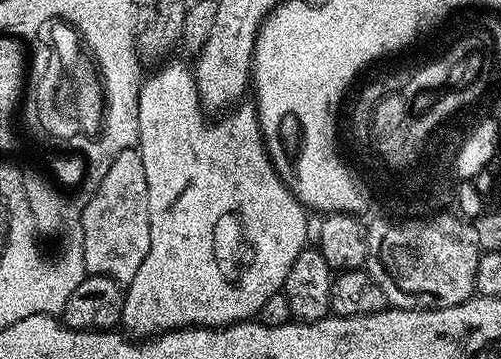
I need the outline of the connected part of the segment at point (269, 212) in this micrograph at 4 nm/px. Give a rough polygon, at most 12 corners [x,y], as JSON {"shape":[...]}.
{"shape":[[190,66],[142,80],[151,249],[137,339],[256,318],[306,206],[256,108],[208,121]]}

